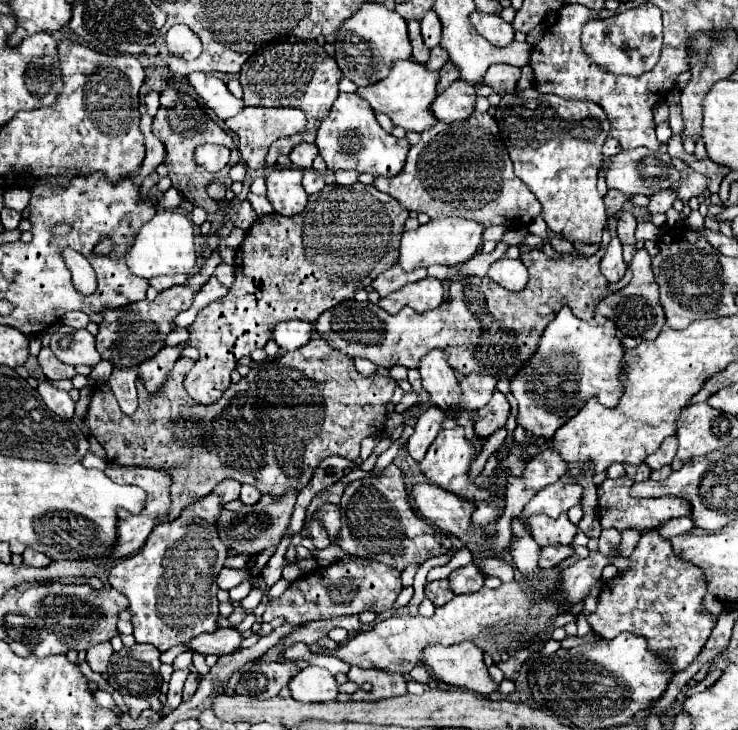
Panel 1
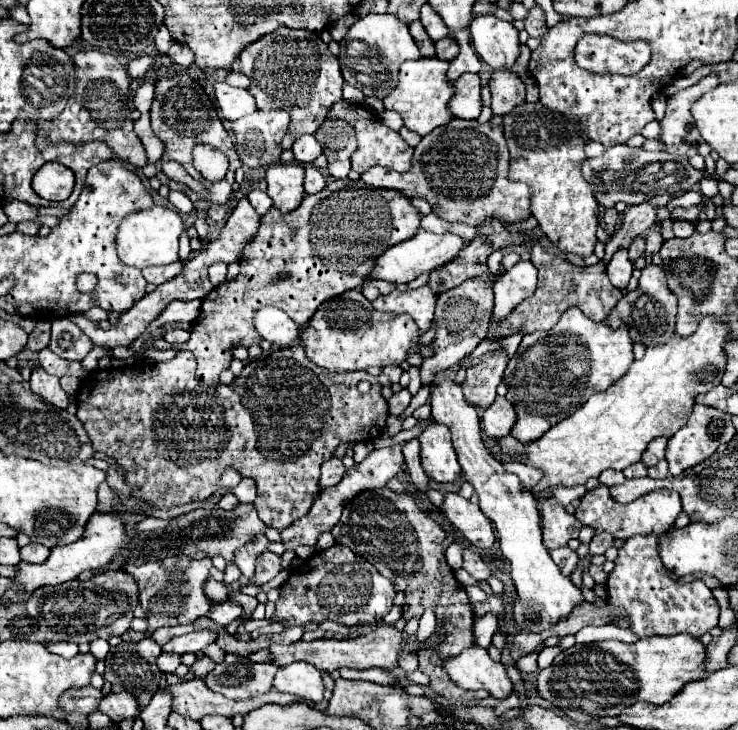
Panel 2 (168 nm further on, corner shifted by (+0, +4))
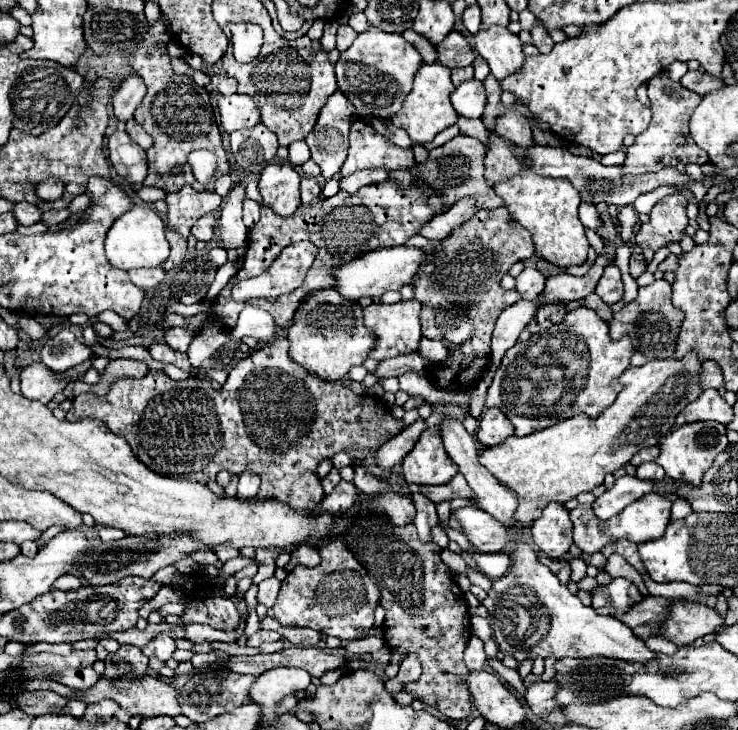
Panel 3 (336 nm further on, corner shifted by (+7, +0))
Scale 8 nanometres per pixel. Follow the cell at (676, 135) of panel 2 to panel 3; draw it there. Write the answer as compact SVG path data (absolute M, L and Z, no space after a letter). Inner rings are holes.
M663 70L649 80L649 100L651 100L651 112L653 112L651 124L625 150L623 174L649 174L649 172L659 172L667 166L679 172L685 172L687 164L699 164L699 166L707 164L709 162L707 152L697 148L689 132L689 118L697 108L697 104L701 102L701 96L697 96L695 92L689 92L679 82L671 80L669 74Z

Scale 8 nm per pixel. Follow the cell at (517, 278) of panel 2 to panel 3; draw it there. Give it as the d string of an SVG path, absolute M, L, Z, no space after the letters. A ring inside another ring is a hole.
M527 266L519 276L517 276L517 288L515 288L521 298L525 300L535 300L537 296L543 294L545 290L545 276L537 270Z

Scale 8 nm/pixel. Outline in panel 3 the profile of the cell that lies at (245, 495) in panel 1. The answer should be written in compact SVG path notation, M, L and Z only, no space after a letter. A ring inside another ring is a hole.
M245 470L239 476L239 496L241 498L253 498L259 492L259 476L251 470Z

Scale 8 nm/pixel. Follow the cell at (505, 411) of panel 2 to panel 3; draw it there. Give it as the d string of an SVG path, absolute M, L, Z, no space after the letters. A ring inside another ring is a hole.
M489 408L481 416L479 430L477 430L477 440L485 448L493 448L493 446L503 444L509 436L513 436L513 432L515 432L515 428L507 420L507 416L499 408Z

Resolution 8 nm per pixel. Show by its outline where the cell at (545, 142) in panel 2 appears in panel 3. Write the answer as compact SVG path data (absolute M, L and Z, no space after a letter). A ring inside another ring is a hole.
M521 170L509 180L497 182L493 190L497 192L497 196L505 200L505 208L509 210L511 222L521 224L531 234L531 240L535 244L535 254L539 258L561 268L583 264L587 260L589 242L585 236L585 228L577 216L577 206L581 202L581 196L573 188L573 184L569 184L569 180L545 178L533 174L531 170Z

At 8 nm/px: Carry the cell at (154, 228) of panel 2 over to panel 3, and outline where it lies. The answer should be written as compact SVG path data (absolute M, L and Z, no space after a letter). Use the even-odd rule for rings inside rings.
M133 206L109 228L105 238L105 254L107 254L107 260L121 270L159 266L169 256L169 242L165 238L165 222L151 206Z

